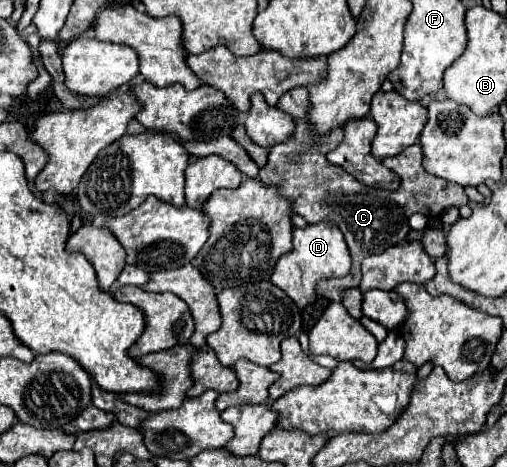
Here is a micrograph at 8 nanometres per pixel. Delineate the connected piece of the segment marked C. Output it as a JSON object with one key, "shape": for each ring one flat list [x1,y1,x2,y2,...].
{"shape":[[295,87,287,91,279,103,279,109,285,109,295,119,295,135,291,141,285,141,283,145,275,145,269,149,269,159,265,167,259,171,259,179,267,185,277,185,281,193,295,201,293,211,303,215,309,223,319,221,331,221,335,223,341,233,345,235,345,243,351,251,353,265,347,277,341,279,327,279,317,285,317,293,321,297,327,297,329,301,343,301,343,291,357,287,361,281,361,261,369,255,383,253,387,247,401,243,411,227,409,217,413,213,423,211,421,201,445,201,445,209,449,205,463,207,469,203,469,197,465,195,461,185,455,185,451,181,443,181,441,177,429,175,423,169,423,149,419,143,411,145,407,151,393,155,393,171,399,173,401,185,397,191,381,191,381,189,367,189,361,181,357,181,353,175,349,175,343,167,333,165,327,161,327,153,335,149,343,139,343,129,335,127,323,137,317,137,313,133,313,123,307,117,307,111,311,109,311,101,305,87]]}

